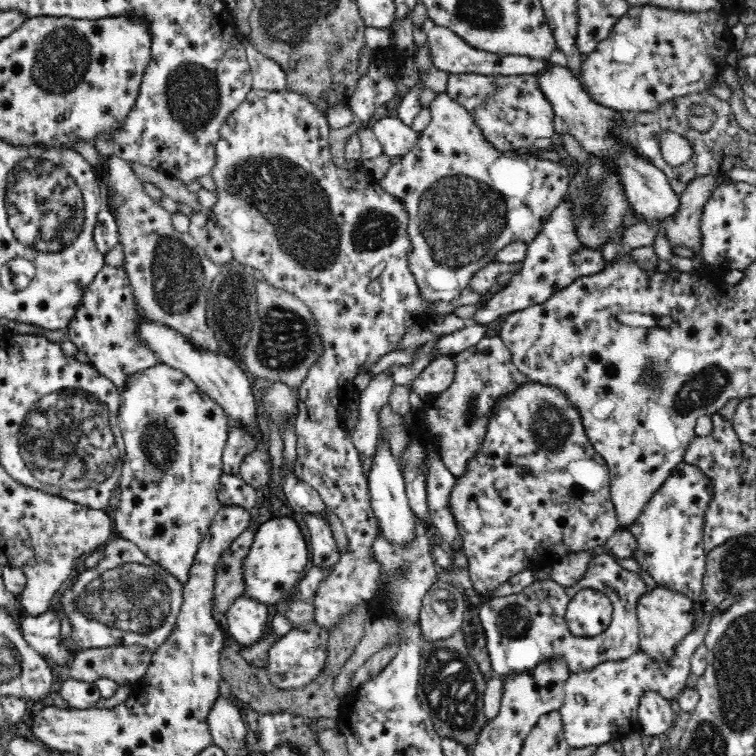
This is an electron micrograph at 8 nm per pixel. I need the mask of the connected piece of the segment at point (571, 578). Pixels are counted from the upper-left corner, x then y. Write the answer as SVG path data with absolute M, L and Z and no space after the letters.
M580 551L564 555L552 566L550 579L558 581L558 583L566 587L576 584L586 574L588 566L594 557L592 551Z

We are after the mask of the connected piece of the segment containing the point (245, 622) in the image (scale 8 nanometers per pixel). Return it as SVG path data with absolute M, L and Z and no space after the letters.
M238 597L226 612L222 625L227 638L238 648L255 645L270 630L270 610L267 604L249 597Z

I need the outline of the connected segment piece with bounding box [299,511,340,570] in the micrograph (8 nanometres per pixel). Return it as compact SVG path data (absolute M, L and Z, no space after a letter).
M302 511L299 512L299 516L304 520L308 534L310 534L311 560L316 565L330 567L330 570L332 570L338 560L340 550L337 548L328 520L316 511Z

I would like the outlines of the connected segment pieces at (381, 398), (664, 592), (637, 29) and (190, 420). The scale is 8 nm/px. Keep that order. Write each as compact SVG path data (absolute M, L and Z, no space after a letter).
M389 369L371 379L358 397L357 419L351 430L351 441L361 456L372 456L377 447L380 421L378 412L388 402L394 387Z
M662 586L649 589L641 596L637 606L639 622L640 648L650 657L669 659L673 655L673 648L690 632L691 624L695 620L696 604L680 594Z
M655 6L630 7L624 16L614 25L613 31L606 40L602 40L598 44L598 48L586 56L579 66L579 81L585 88L591 99L603 107L613 109L625 115L633 115L640 112L653 111L659 104L662 104L668 99L682 96L688 93L695 93L707 90L707 80L721 74L721 71L727 66L725 64L725 56L733 48L733 40L731 37L730 28L725 25L725 18L722 14L710 10L708 12L678 12L676 10L665 10L665 8L656 8Z
M158 363L152 368L146 368L146 371L136 372L134 376L130 376L128 384L120 389L121 403L119 406L120 429L124 432L125 452L122 454L121 462L119 463L118 471L120 472L120 503L116 506L114 512L111 513L113 521L118 531L118 536L129 540L131 543L138 545L138 548L148 555L148 558L156 561L172 573L176 575L182 584L185 584L188 578L190 565L194 560L200 542L204 535L208 532L215 514L223 505L218 499L218 489L220 478L225 474L223 469L222 456L226 442L228 440L228 432L233 424L227 412L215 401L212 400L205 392L202 392L197 384L186 373L178 368L172 368L168 363Z

